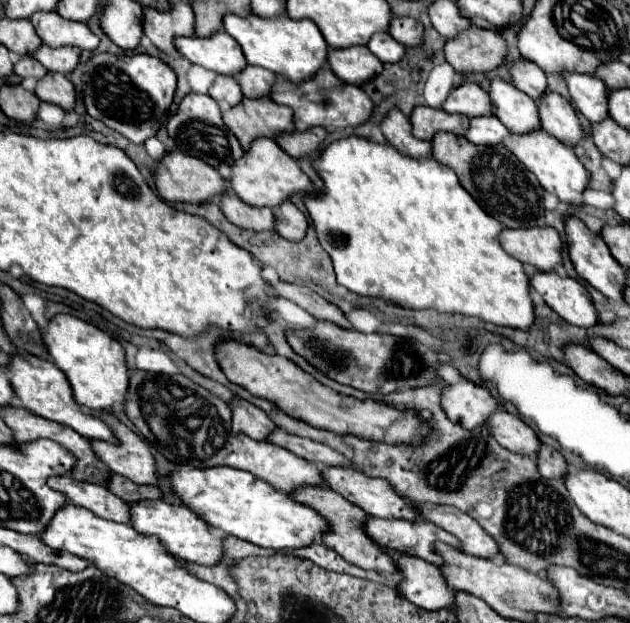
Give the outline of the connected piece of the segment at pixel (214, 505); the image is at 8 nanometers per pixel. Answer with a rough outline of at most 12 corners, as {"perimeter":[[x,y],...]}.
{"perimeter":[[175,467],[173,493],[259,547],[305,547],[319,513],[247,471]]}

